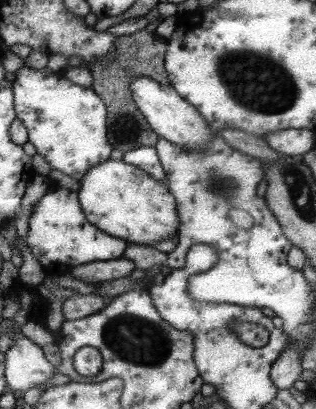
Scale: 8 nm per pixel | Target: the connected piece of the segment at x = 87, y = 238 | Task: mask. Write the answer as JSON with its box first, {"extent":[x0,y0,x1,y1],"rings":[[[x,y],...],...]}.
{"extent":[26,180,126,276],"rings":[[[48,180],[46,194],[38,202],[34,202],[30,210],[26,244],[28,244],[28,250],[34,254],[34,258],[42,264],[42,268],[50,276],[68,274],[72,268],[84,266],[84,264],[120,260],[126,252],[124,240],[104,234],[102,230],[98,230],[96,226],[88,222],[88,218],[82,212],[82,206],[78,204],[78,192],[60,188],[52,180]]]}

